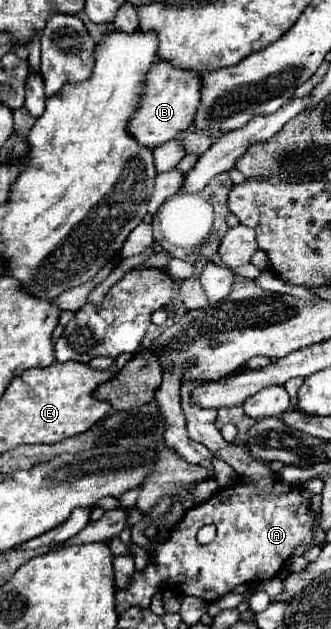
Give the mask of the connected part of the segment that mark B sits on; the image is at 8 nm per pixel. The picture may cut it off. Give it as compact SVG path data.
M157 61L147 73L147 93L143 95L139 109L133 113L133 119L129 121L129 131L141 145L147 147L157 147L171 141L193 125L195 113L201 105L201 89L203 79L199 71L181 69L169 61Z

